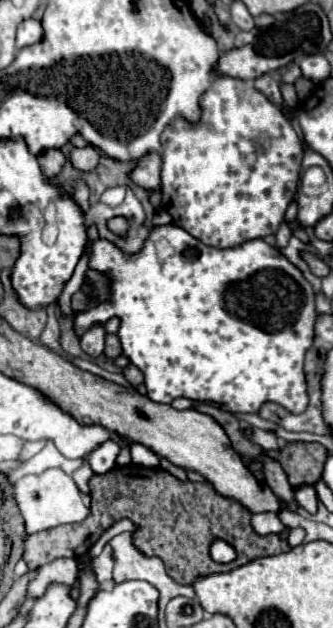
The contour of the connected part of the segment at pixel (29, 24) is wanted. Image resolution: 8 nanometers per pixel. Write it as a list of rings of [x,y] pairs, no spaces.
[[[28,18],[28,20],[24,20],[24,22],[18,26],[18,42],[16,42],[18,48],[36,44],[36,42],[40,42],[40,40],[42,40],[42,26],[40,26],[38,20]]]

